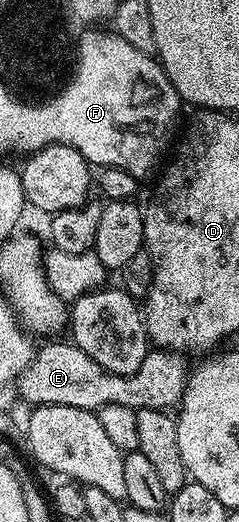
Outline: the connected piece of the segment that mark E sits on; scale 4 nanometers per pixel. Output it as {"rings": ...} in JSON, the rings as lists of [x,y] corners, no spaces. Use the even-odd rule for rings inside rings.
{"rings":[[[44,344],[35,349],[26,370],[18,381],[18,396],[28,406],[57,404],[58,406],[78,406],[99,410],[107,404],[130,406],[131,408],[162,408],[172,410],[179,405],[188,385],[190,364],[179,352],[150,350],[134,374],[119,376],[110,374],[86,350],[76,344]]]}

